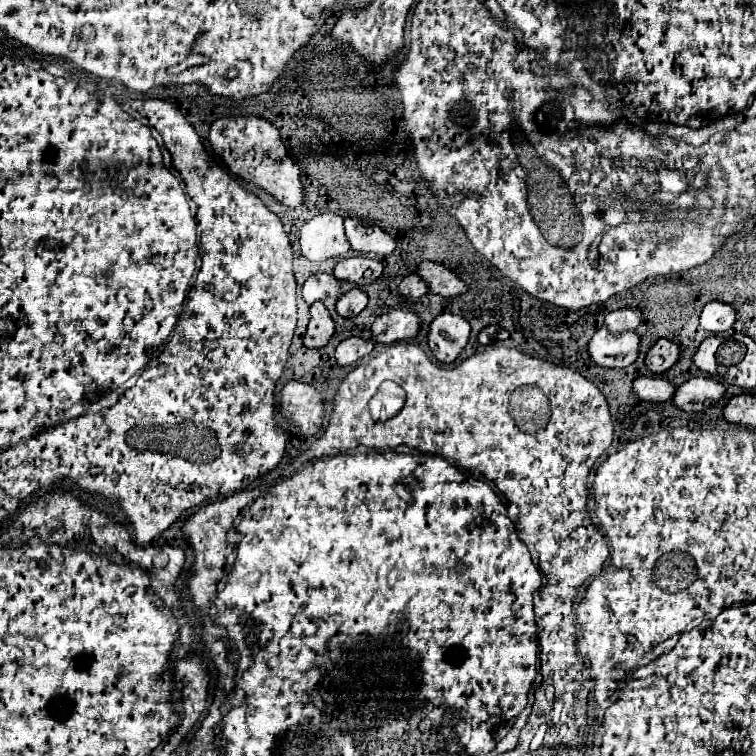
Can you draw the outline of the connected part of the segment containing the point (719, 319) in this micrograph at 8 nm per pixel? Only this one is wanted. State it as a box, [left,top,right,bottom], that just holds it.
[700,302,736,332]

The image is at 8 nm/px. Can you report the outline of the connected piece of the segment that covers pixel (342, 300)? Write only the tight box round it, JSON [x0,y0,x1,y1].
[336,288,368,318]

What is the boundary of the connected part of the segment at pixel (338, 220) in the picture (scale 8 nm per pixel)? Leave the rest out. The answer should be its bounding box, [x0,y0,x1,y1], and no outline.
[300,212,350,262]

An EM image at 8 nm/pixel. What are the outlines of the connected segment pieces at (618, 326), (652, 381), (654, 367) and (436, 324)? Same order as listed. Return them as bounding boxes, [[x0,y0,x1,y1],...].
[[606,308,640,334],[634,376,676,402],[646,338,682,374],[428,314,470,364]]

